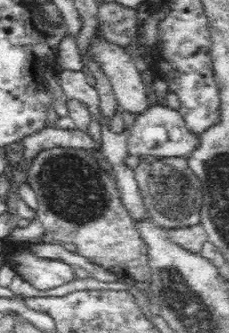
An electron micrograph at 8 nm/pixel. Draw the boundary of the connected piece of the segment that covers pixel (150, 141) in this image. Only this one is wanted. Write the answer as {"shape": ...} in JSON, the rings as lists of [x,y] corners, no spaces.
{"shape":[[[167,106],[147,107],[136,118],[130,127],[131,135],[127,137],[126,143],[128,153],[133,156],[143,157],[183,157],[187,158],[199,143],[198,135],[191,133],[180,112]]]}

